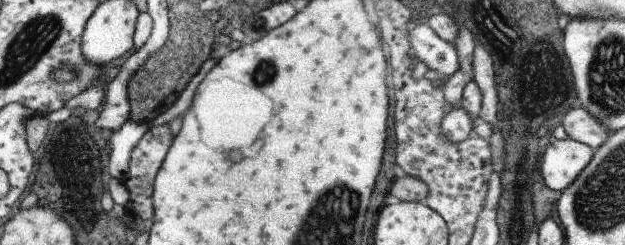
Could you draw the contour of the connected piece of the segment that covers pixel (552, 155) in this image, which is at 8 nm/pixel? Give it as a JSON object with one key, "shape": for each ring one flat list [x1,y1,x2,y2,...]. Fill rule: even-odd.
{"shape":[[567,138,549,146,539,166,545,184,555,192,565,192,587,169,594,157,594,150,587,144]]}

